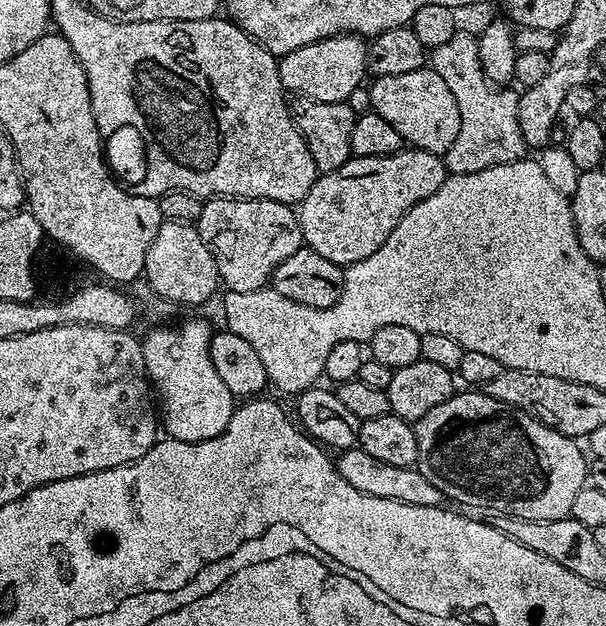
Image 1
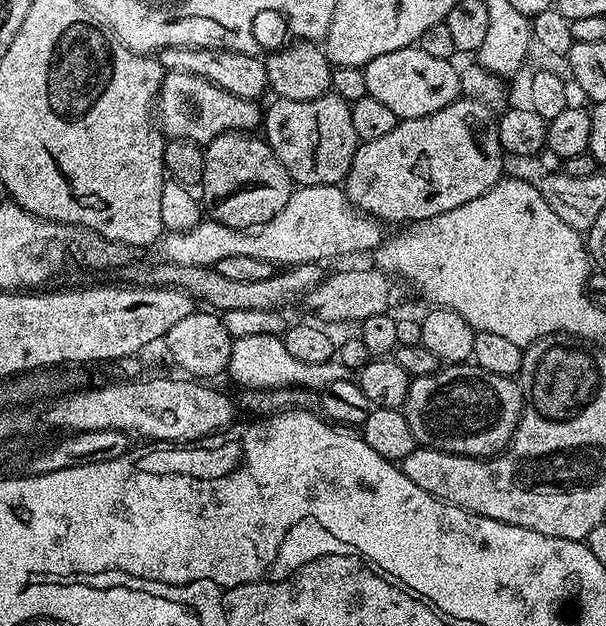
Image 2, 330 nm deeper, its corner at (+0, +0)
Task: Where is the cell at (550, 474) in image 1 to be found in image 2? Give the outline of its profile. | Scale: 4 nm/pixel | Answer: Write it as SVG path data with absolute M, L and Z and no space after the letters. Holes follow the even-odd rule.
M475 363L449 364L425 376L413 376L412 385L406 394L403 414L414 430L414 438L421 448L433 448L459 456L496 456L503 452L512 440L514 430L524 409L524 395L519 383L511 376L490 374L476 367Z

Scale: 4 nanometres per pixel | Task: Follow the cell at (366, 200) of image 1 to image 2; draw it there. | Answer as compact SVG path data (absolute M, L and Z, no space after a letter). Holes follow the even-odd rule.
M461 98L450 106L422 118L400 120L382 138L363 142L357 147L354 162L350 162L348 177L343 182L348 201L381 222L393 220L396 226L404 226L417 220L429 220L446 210L458 210L466 202L474 202L486 190L490 190L505 175L506 153L496 129L497 117L493 109L481 100Z

